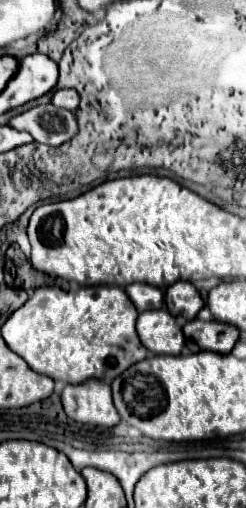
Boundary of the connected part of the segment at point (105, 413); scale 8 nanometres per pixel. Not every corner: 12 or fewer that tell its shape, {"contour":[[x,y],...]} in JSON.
{"contour":[[100,380],[66,386],[68,418],[112,428],[120,416]]}

